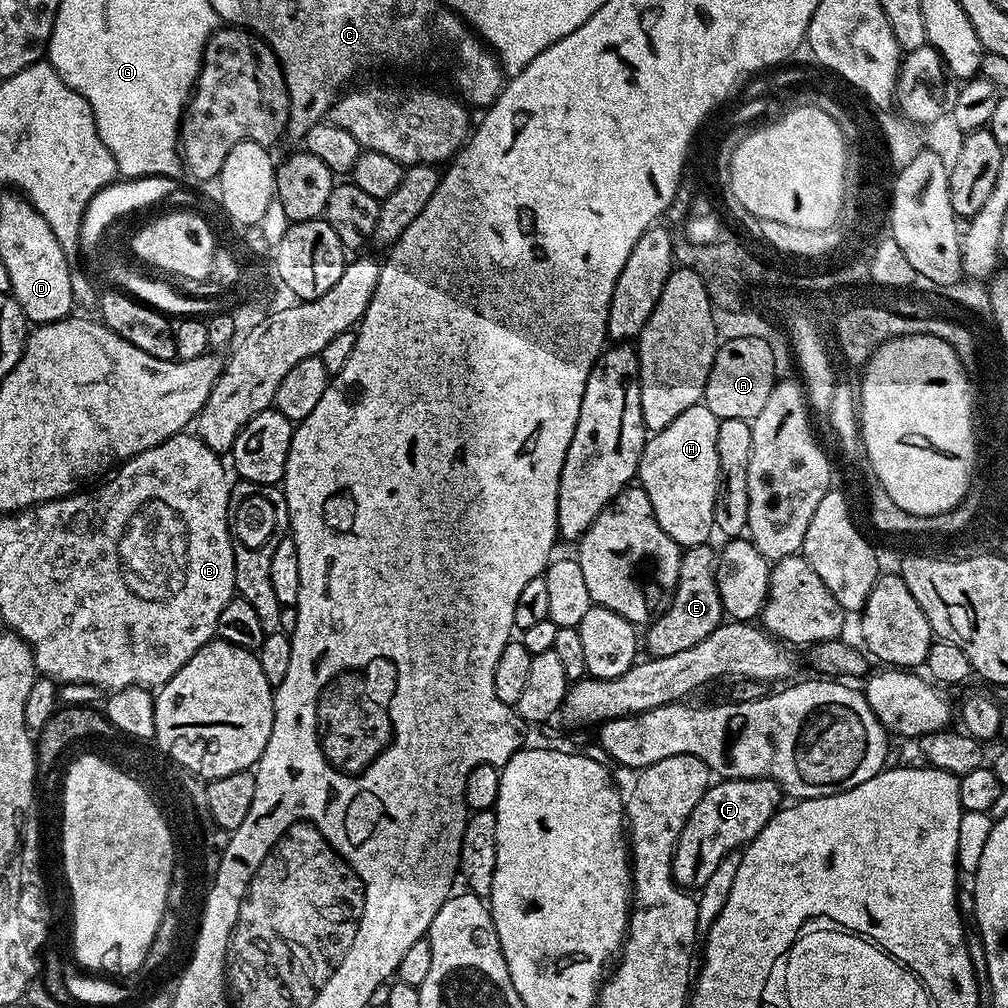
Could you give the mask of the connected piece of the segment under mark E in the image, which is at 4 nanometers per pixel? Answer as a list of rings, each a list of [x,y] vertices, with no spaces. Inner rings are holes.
[[[699,544],[683,551],[679,566],[679,584],[668,609],[653,619],[647,627],[646,646],[651,657],[669,657],[697,645],[723,623],[724,611],[716,582],[716,552],[712,546]]]

